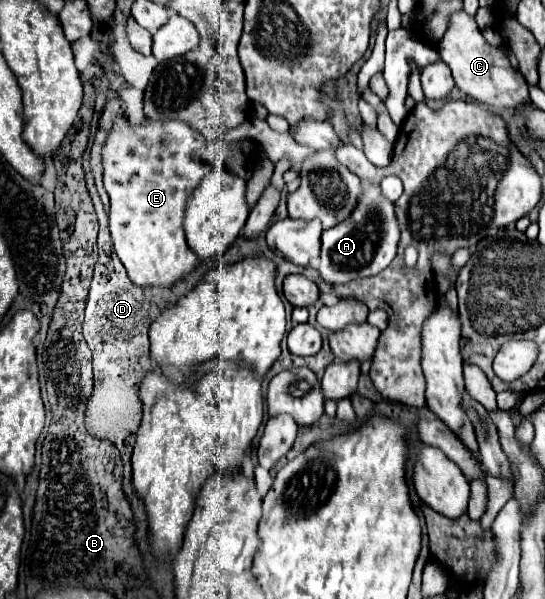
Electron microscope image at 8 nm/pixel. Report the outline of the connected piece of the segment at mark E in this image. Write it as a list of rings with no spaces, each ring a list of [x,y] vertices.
[[[116,115],[116,119],[112,121],[112,127],[102,147],[104,189],[110,195],[110,233],[114,241],[114,251],[124,263],[128,277],[140,287],[168,287],[182,279],[198,263],[196,255],[190,251],[184,239],[182,215],[190,191],[194,191],[200,179],[212,169],[210,161],[204,155],[204,147],[204,137],[178,119],[144,119],[140,125],[132,125],[126,115]]]

